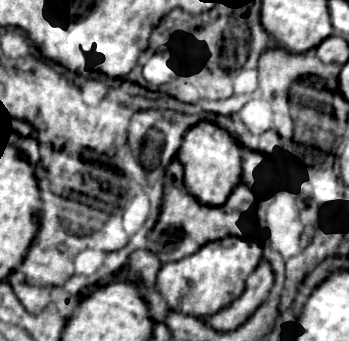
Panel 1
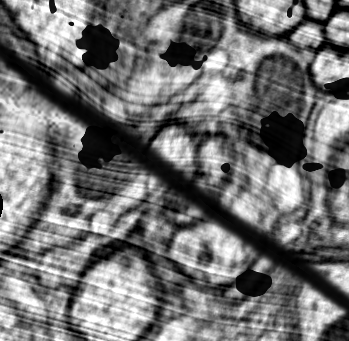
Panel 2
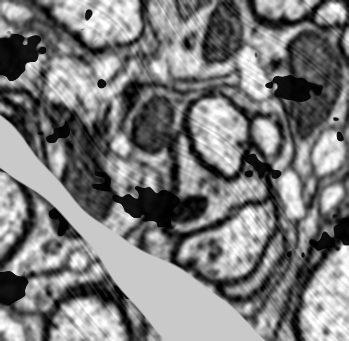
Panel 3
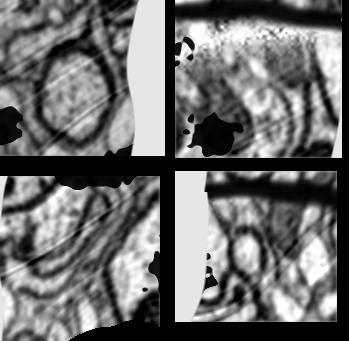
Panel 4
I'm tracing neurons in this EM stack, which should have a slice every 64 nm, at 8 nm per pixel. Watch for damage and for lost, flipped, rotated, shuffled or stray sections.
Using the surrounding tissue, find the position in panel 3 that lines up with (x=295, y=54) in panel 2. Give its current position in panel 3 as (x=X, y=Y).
(x=324, y=29)

